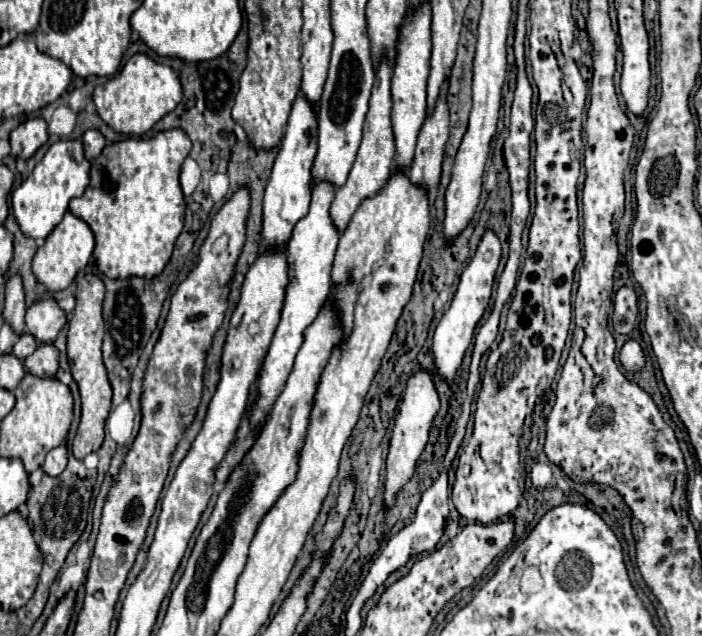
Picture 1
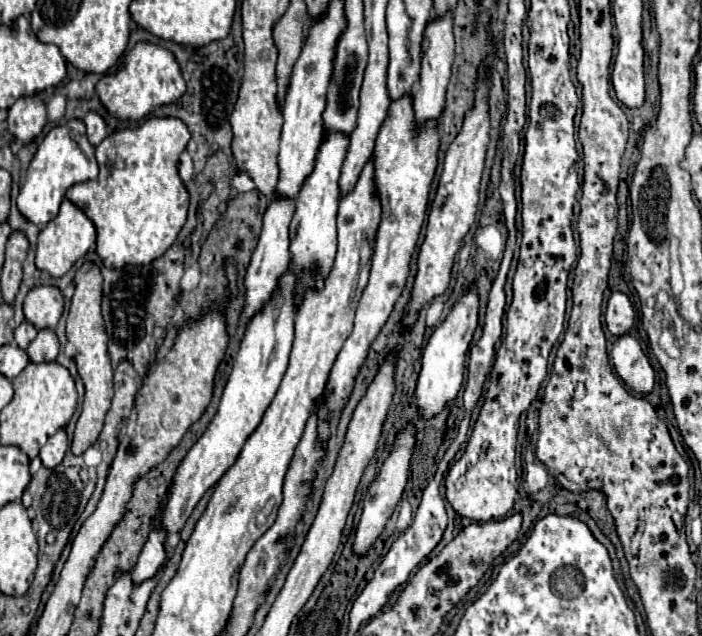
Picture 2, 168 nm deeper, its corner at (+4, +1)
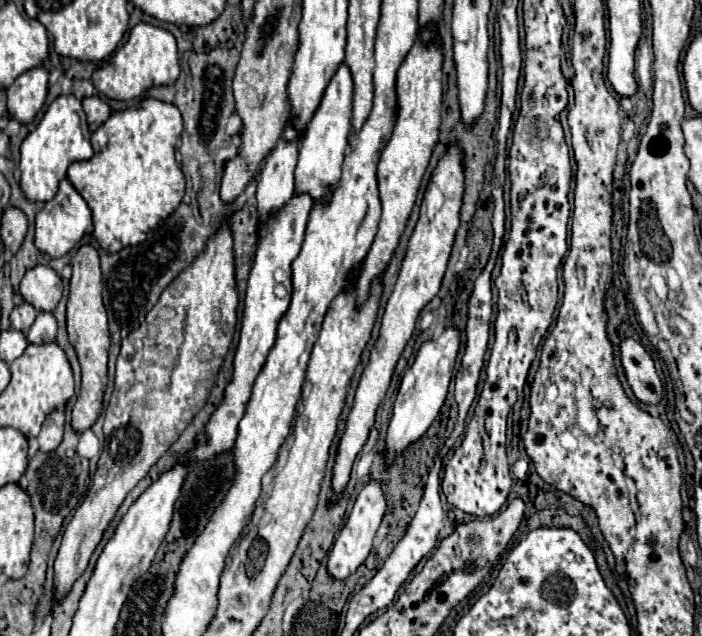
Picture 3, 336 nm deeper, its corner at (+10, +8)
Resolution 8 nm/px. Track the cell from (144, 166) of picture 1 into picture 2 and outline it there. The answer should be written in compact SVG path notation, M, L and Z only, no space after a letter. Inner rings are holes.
M150 117L136 129L114 131L96 147L100 175L94 181L70 187L66 199L70 199L78 209L82 209L86 217L94 223L98 233L96 253L102 259L104 267L118 269L124 265L152 263L154 259L162 257L166 249L176 241L176 235L186 223L188 211L188 191L182 179L178 177L178 157L186 149L188 141L190 141L188 127L180 119Z

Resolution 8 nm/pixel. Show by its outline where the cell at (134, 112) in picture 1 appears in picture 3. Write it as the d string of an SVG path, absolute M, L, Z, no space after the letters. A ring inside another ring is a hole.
M140 22L130 30L126 44L118 48L108 60L104 60L92 72L92 84L108 98L132 100L142 96L152 86L174 84L178 74L180 74L180 66L178 66L176 38L164 28Z

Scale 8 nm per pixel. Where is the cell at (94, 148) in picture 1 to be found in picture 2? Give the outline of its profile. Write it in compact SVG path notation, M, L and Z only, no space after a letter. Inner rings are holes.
M88 113L88 115L84 117L84 125L86 125L86 137L88 137L90 145L94 145L94 147L96 147L98 143L102 143L102 139L108 135L106 123L104 123L102 117L96 115L96 113Z

